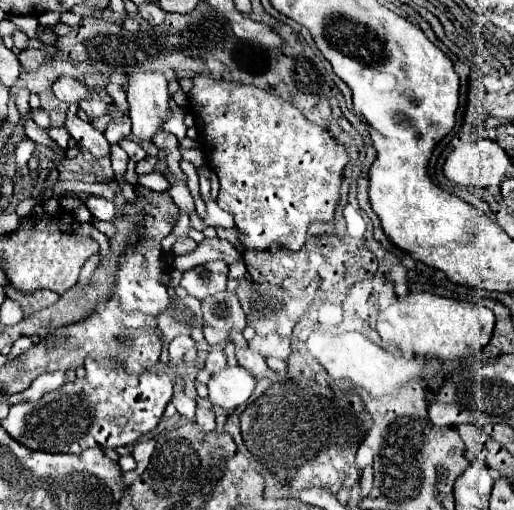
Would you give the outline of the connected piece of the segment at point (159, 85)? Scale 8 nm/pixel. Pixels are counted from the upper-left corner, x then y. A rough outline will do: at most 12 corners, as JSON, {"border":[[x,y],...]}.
{"border":[[130,72],[132,134],[152,140],[168,110],[162,72]]}

